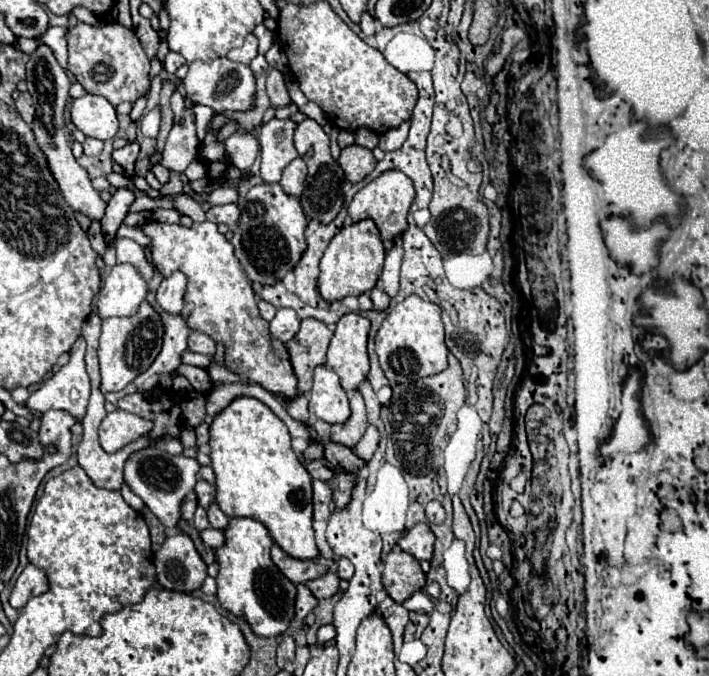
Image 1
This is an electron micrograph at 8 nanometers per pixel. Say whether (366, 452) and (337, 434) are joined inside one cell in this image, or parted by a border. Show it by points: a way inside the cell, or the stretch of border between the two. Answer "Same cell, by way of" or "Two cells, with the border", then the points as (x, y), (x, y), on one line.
Two cells, with the border (353, 449), (358, 445), (358, 442), (362, 439), (362, 436), (366, 433), (366, 430), (370, 425)

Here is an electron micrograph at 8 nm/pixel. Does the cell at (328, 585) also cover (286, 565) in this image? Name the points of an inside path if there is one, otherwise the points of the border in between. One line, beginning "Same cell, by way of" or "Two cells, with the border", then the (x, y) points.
Two cells, with the border (305, 584), (306, 582), (308, 582), (308, 580), (315, 580), (316, 578), (320, 578), (320, 576), (324, 576), (324, 574), (327, 574), (330, 571)

